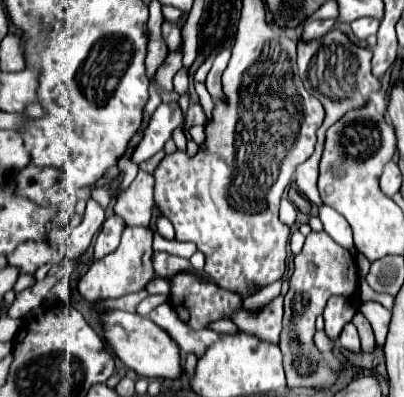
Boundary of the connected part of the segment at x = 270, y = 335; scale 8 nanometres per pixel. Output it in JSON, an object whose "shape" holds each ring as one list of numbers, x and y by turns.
{"shape":[[283,296,275,298,269,306,265,306,257,314,249,314,245,308,241,308,239,312,235,312,231,320,239,326,239,330,253,334,263,342,277,344,281,334,281,320,283,320]]}

